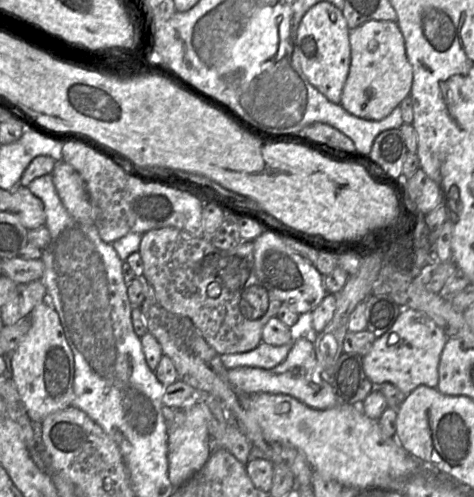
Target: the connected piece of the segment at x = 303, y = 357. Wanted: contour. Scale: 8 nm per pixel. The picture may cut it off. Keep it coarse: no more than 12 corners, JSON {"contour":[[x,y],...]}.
{"contour":[[297,339],[274,368],[228,369],[240,393],[286,394],[316,410],[339,403],[314,345]]}

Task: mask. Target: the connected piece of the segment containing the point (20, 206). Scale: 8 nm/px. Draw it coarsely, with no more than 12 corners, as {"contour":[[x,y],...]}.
{"contour":[[28,187],[12,190],[12,213],[30,230],[45,225],[44,204]]}

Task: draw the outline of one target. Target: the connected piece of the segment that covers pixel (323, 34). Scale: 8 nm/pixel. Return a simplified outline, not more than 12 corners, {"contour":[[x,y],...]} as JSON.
{"contour":[[312,6],[296,32],[312,86],[335,104],[350,68],[342,11]]}

